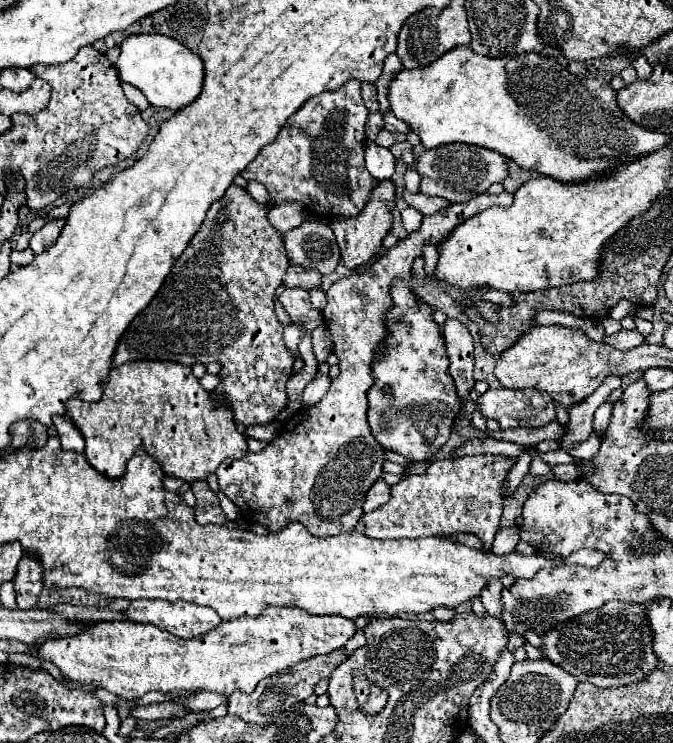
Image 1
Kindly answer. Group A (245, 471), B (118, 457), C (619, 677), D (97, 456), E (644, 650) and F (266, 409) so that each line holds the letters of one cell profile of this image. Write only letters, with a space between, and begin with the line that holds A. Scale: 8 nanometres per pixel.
A
B D
C E
F

